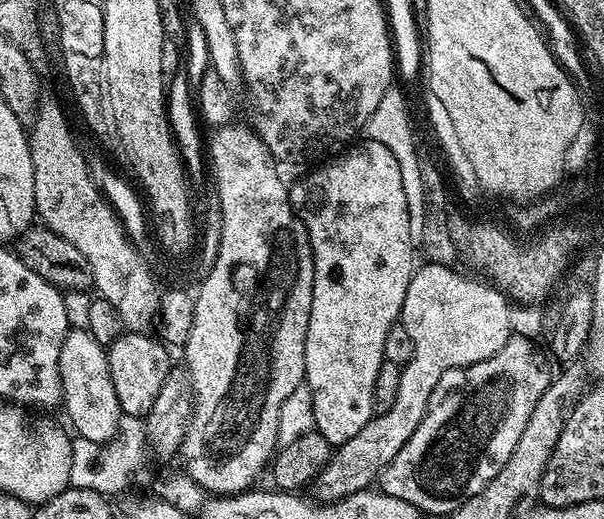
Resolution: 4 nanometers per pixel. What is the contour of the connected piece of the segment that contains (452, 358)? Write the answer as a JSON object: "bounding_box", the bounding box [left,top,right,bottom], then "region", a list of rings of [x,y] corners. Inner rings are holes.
{"bounding_box":[312,280,514,502],"region":[[[485,280],[478,286],[464,284],[464,290],[458,290],[458,300],[454,298],[450,306],[450,318],[446,320],[446,324],[442,324],[440,330],[412,330],[412,338],[422,344],[422,352],[420,358],[413,355],[402,367],[396,404],[392,404],[388,412],[375,414],[368,424],[364,424],[364,428],[360,428],[356,436],[352,436],[352,440],[331,453],[326,467],[312,483],[313,497],[317,501],[339,502],[344,496],[373,487],[386,465],[396,456],[396,452],[400,452],[412,432],[416,432],[420,420],[426,415],[428,400],[436,384],[440,384],[440,376],[444,376],[444,372],[449,370],[471,366],[496,356],[496,352],[500,352],[500,348],[504,348],[504,344],[512,336],[513,330],[510,329],[514,326],[514,314],[510,311],[511,299],[497,286],[492,286]],[[464,292],[468,300],[462,298]]]}

